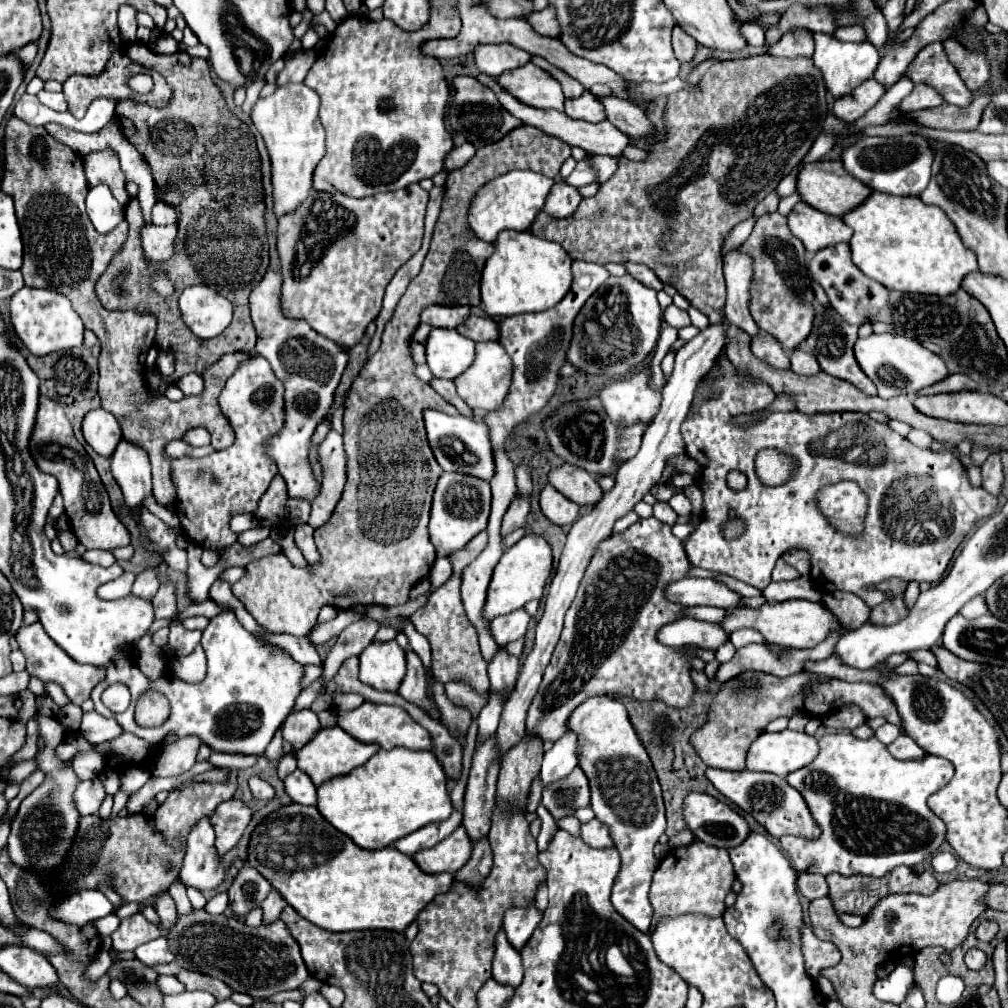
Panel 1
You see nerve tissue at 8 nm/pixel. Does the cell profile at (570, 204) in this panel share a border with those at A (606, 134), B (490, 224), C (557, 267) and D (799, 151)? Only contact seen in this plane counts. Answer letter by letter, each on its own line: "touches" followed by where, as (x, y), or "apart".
A: apart
B: touches (546, 196)
C: apart
D: touches (572, 212)

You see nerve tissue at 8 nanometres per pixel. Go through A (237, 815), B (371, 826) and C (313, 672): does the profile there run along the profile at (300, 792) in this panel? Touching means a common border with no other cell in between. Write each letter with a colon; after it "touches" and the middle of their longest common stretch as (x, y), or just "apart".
A: apart
B: touches (316, 796)
C: apart

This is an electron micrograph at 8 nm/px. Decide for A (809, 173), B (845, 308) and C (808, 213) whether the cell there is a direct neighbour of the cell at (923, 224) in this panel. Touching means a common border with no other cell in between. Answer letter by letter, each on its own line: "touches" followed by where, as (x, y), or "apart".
A: touches (858, 204)
B: touches (864, 273)
C: touches (849, 228)

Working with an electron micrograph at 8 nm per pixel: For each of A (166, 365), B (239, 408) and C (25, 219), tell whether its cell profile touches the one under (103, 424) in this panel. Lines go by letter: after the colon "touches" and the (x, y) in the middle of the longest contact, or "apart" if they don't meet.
A: apart
B: apart
C: touches (115, 418)

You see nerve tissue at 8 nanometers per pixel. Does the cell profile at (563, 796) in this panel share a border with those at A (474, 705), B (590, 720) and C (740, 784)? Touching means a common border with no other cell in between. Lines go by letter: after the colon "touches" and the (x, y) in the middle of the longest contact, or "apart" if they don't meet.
A: apart
B: touches (587, 782)
C: apart

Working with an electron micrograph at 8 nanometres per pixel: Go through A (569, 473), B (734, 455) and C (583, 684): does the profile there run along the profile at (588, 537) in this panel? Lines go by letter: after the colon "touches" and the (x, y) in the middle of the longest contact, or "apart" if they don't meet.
A: touches (597, 503)
B: touches (684, 420)
C: touches (561, 630)

